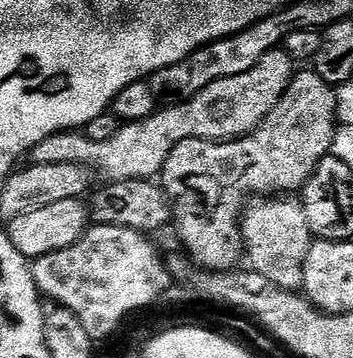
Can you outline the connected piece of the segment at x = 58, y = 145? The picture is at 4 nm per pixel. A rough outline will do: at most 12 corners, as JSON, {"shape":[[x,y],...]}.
{"shape":[[284,49],[247,73],[126,123],[111,141],[61,131],[39,165],[102,180],[160,176],[188,139],[242,139],[279,105],[295,64]]}

